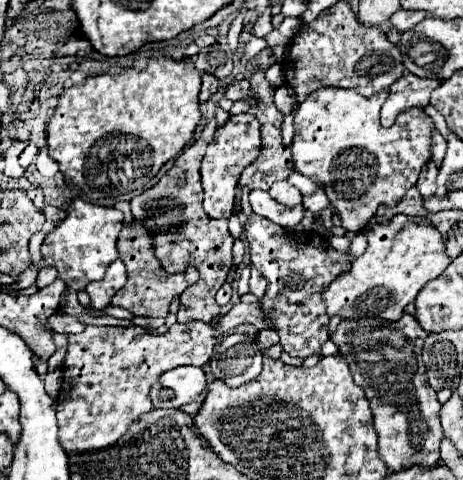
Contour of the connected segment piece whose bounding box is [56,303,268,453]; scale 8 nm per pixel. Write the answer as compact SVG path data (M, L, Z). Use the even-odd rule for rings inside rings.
M238 303L228 313L220 315L216 323L174 323L164 335L150 335L142 327L92 325L78 335L68 335L64 379L56 399L60 445L66 453L84 453L114 445L140 415L152 409L148 391L164 371L178 365L202 367L210 361L218 337L232 333L242 323L268 329L258 303Z

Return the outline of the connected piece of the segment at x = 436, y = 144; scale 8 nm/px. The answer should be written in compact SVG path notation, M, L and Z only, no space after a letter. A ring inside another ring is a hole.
M436 129L433 130L432 140L431 161L436 163L436 167L440 167L442 159L444 159L444 151L446 151L446 141L444 141L444 137Z

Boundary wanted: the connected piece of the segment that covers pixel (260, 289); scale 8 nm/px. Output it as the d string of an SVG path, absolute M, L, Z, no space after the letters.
M252 267L252 275L250 275L250 293L256 297L262 297L266 291L266 281L264 277L260 277L260 271Z

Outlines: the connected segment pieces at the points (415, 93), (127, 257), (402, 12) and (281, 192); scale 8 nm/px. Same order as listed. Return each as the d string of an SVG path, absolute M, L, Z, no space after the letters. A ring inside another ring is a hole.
M408 73L406 77L400 77L396 83L392 83L390 93L382 105L382 113L380 113L382 125L390 127L404 109L410 109L410 107L424 109L430 101L432 89L436 89L440 83L442 81L438 79L422 79L412 73Z
M132 219L130 223L124 223L122 233L118 237L118 251L120 259L126 265L128 281L126 285L112 297L112 305L128 309L132 315L146 315L146 317L168 317L168 305L172 299L180 297L186 289L184 273L164 273L164 267L160 261L156 261L154 249L152 249L152 231L146 229L144 221Z
M398 9L394 15L392 15L392 25L398 29L398 31L408 31L412 29L416 23L420 23L424 17L428 17L428 13L424 11L406 11L406 9Z
M276 181L276 185L270 187L270 197L276 199L280 205L288 205L288 207L294 207L294 205L300 205L302 203L302 195L296 187L292 187L288 181Z

